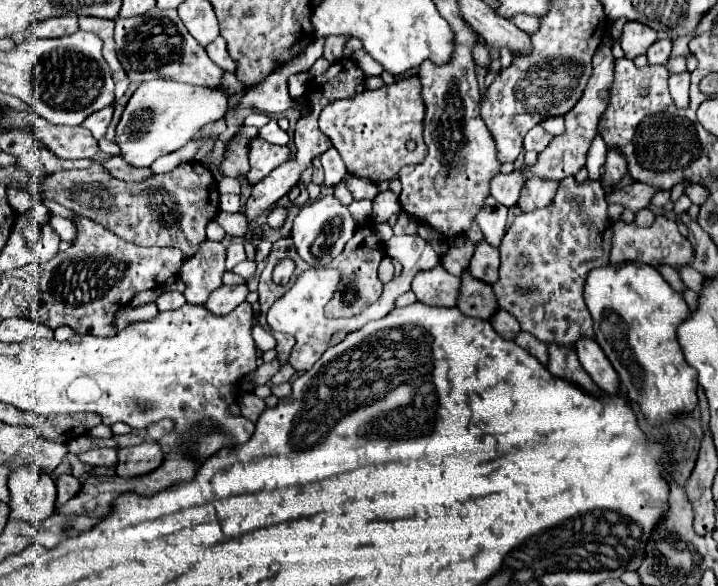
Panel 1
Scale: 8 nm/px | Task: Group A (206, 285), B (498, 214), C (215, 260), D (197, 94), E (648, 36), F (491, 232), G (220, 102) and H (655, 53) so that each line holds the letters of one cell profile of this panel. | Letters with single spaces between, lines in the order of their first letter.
A C
B F
D G
E
H

